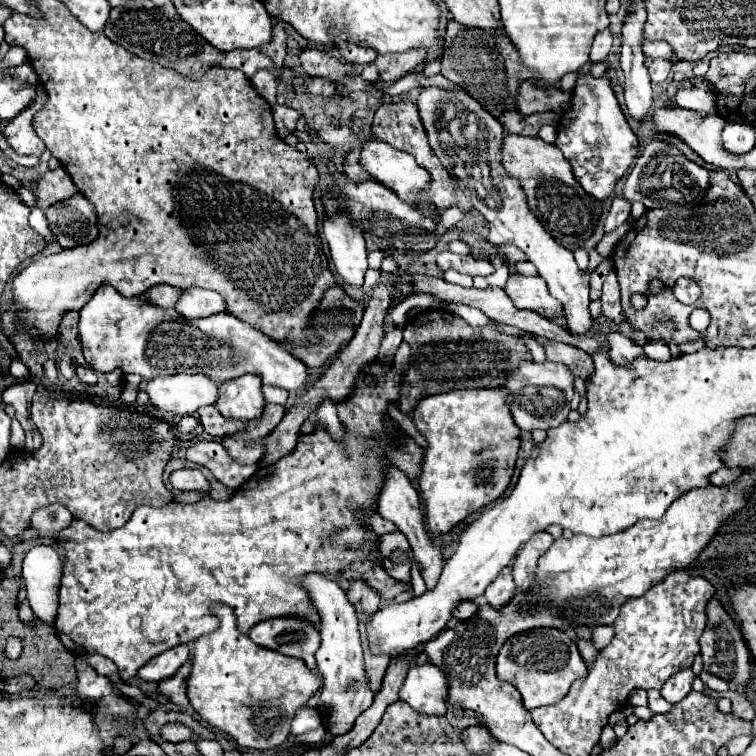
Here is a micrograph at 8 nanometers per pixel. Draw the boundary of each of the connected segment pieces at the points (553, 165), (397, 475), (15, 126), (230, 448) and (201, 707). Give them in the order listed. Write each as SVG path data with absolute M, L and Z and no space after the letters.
M510 134L502 146L502 166L508 174L514 174L524 192L528 194L530 210L536 212L544 230L562 246L576 246L592 250L604 236L604 206L600 200L590 198L574 178L570 162L554 146L542 138L528 138Z
M394 466L388 468L386 472L386 482L384 482L384 488L382 492L378 494L378 514L390 522L394 522L398 526L398 530L402 530L402 534L408 538L412 550L414 550L414 558L420 566L420 572L422 572L422 578L426 582L428 588L434 588L438 584L438 578L440 578L440 572L444 568L444 554L442 554L442 548L436 546L432 542L432 536L430 532L426 530L426 524L424 524L424 514L420 510L420 498L418 498L418 492L416 488L412 486L412 482L406 478L406 474Z
M42 84L38 86L38 100L26 108L26 112L20 112L14 120L10 120L4 128L4 136L6 142L18 152L18 154L34 154L34 156L42 156L42 152L46 150L46 146L42 144L42 140L38 138L38 134L32 128L32 118L36 112L40 112L46 104L48 96L46 90L42 88Z
M268 404L262 418L250 420L246 424L246 432L234 432L222 438L222 446L226 448L226 452L230 452L230 456L236 462L256 464L266 450L264 438L278 426L282 416L284 416L284 406Z
M214 604L214 614L220 618L220 628L214 634L206 634L190 644L192 674L188 678L188 700L204 722L230 734L240 746L252 750L276 748L286 742L296 710L314 696L314 692L322 686L322 678L298 658L282 656L278 652L274 654L268 648L258 648L248 636L238 632L234 614L228 606Z

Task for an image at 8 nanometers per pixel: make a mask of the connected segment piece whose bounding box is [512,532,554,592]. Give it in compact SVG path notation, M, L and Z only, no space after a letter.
M538 532L518 550L516 560L512 562L512 576L518 590L526 592L534 588L538 558L542 556L542 552L546 552L552 546L552 542L554 538L548 532Z

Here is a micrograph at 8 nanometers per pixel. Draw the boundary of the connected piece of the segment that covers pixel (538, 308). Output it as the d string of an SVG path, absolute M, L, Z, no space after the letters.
M510 266L510 278L504 290L518 308L534 310L548 320L562 318L562 304L550 296L548 286L540 276L522 276Z

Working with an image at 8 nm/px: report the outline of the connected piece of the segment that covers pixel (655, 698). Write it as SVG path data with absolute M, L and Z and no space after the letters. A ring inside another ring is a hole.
M650 690L648 692L648 708L654 712L654 714L666 714L672 710L672 704L666 702L658 690Z

